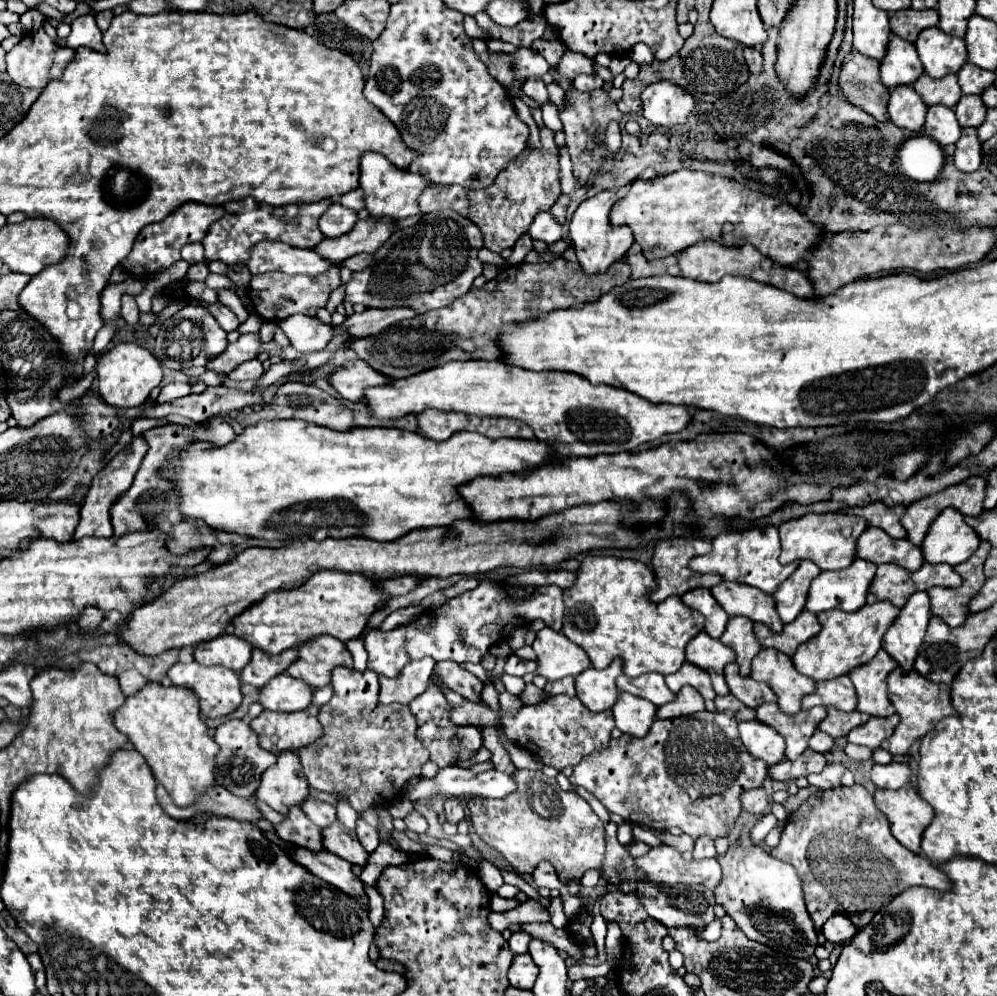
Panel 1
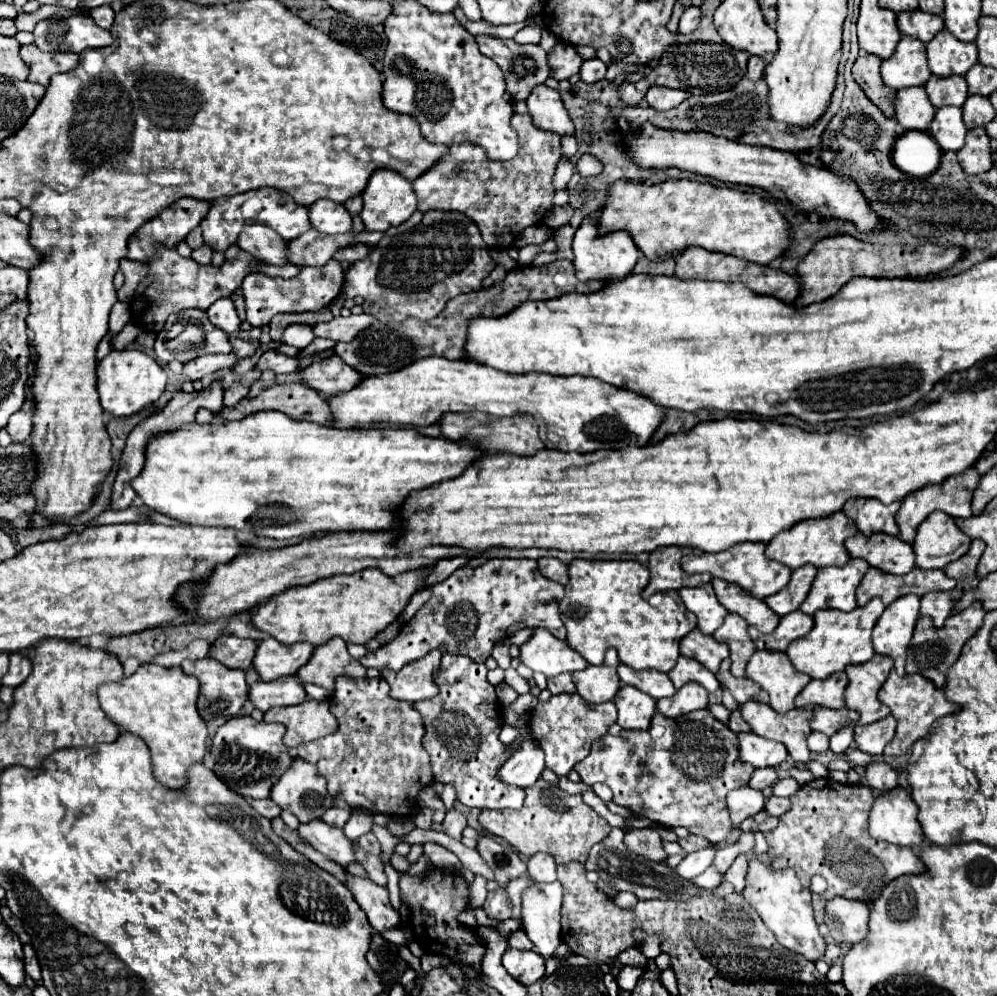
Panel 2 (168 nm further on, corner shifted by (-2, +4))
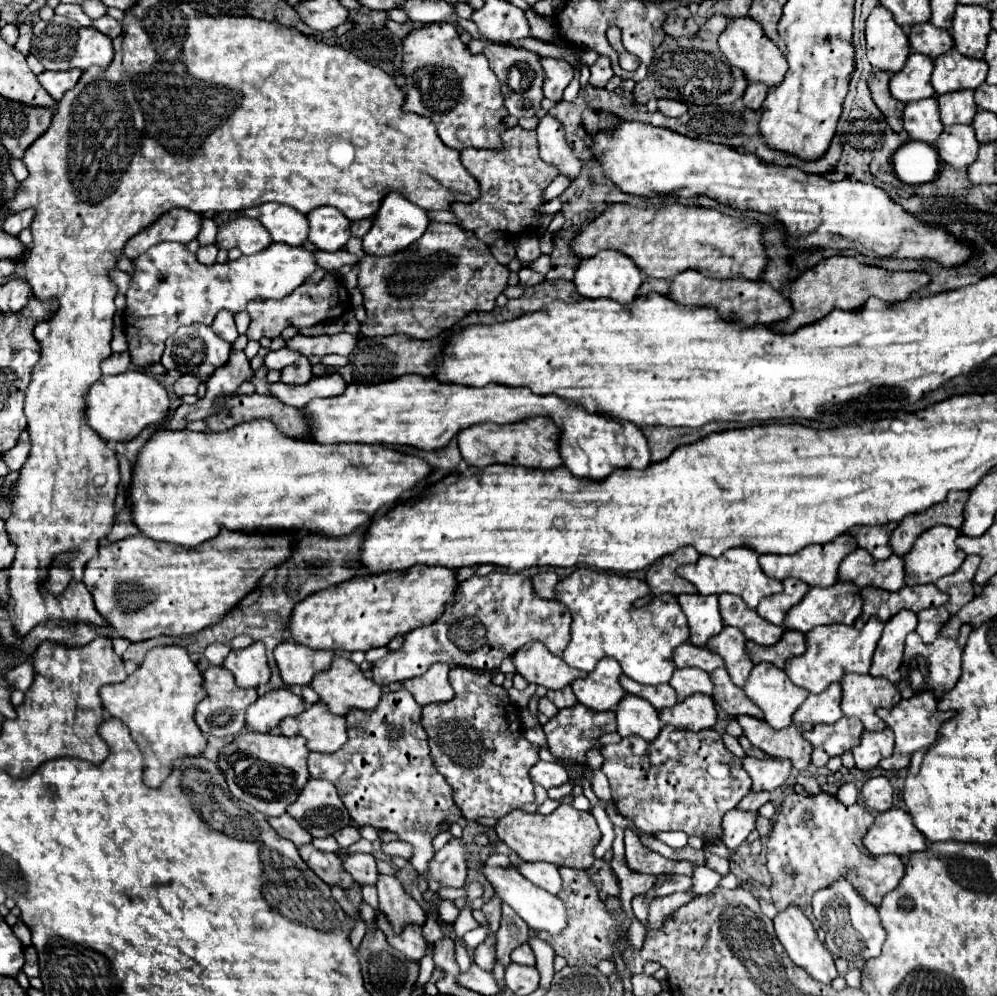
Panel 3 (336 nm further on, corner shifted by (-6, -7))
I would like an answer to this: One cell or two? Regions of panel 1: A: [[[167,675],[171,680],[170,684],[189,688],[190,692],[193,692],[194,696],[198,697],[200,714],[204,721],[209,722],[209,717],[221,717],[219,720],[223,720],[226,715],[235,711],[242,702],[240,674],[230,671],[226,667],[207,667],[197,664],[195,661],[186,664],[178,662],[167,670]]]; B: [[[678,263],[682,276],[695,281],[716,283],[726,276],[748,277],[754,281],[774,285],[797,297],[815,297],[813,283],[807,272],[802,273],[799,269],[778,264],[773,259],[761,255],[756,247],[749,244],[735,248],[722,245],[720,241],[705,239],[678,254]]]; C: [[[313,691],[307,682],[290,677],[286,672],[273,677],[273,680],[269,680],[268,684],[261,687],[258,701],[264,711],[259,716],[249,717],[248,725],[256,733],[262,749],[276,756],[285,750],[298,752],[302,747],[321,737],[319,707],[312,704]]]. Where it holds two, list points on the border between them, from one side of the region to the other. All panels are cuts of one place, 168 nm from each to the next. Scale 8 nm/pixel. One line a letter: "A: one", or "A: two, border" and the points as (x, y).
A: one
B: one
C: two, border (311, 704), (301, 710), (288, 712), (264, 710)

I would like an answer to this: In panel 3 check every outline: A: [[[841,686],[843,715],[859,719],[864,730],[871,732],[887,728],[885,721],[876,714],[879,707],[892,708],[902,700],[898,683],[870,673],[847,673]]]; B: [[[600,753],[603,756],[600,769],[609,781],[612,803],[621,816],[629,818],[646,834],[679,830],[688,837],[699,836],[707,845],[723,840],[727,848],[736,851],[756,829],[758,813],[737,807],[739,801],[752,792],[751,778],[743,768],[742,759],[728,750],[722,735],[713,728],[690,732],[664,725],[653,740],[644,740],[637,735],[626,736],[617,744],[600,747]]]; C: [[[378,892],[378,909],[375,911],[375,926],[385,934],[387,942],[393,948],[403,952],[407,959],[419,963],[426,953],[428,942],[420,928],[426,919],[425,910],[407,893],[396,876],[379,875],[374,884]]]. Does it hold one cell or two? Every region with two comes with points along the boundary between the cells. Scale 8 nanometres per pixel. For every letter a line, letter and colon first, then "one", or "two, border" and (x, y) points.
A: one
B: two, border (736, 807), (728, 810), (721, 818), (723, 839)
C: two, border (378, 909), (386, 913), (391, 926), (398, 932), (410, 923), (415, 923), (419, 927)

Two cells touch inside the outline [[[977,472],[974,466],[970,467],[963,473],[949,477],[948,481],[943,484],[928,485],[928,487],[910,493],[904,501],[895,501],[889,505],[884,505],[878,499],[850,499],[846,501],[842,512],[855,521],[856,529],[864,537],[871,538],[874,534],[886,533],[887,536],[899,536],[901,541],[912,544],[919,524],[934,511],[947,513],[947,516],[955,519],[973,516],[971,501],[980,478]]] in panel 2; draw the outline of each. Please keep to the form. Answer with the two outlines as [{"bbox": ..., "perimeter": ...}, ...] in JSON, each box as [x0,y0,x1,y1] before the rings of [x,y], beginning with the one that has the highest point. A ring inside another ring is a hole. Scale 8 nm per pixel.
[{"bbox":[895,466,980,544],"perimeter":[[[973,466],[965,472],[949,477],[948,481],[939,485],[928,485],[919,491],[910,493],[907,498],[902,501],[899,510],[895,514],[895,522],[899,529],[899,539],[905,543],[912,544],[915,540],[919,524],[926,520],[930,513],[939,510],[947,513],[947,516],[957,518],[968,518],[973,516],[971,501],[973,492],[977,488],[980,478],[977,469]]]},{"bbox":[842,499,901,538],"perimeter":[[[850,499],[846,501],[842,512],[855,521],[856,529],[864,537],[871,538],[877,533],[898,536],[899,529],[895,522],[895,514],[901,503],[901,501],[895,501],[884,505],[878,499]]]}]

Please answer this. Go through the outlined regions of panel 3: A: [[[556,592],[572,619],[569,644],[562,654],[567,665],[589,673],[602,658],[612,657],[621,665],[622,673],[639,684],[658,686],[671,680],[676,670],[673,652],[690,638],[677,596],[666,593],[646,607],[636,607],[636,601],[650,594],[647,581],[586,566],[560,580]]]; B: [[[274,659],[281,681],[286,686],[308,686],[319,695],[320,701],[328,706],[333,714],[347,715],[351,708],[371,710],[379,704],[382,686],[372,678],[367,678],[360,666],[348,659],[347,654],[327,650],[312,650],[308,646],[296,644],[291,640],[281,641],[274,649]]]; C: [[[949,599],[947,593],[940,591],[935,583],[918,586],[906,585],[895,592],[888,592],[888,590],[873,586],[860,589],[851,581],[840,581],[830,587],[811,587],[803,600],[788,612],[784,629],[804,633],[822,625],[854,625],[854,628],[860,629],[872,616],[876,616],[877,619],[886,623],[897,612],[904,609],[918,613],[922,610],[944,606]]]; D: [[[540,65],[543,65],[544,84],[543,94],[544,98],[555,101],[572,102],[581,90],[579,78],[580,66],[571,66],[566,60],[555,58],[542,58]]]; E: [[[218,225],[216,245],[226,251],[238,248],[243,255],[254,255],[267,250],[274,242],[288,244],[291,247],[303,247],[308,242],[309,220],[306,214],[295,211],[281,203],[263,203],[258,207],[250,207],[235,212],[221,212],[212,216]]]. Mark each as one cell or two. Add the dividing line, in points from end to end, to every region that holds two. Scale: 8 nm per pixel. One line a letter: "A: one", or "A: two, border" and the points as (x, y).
A: one
B: two, border (336, 653), (328, 666), (312, 678), (310, 684)
C: two, border (861, 589), (860, 595), (863, 603), (860, 613), (853, 622), (854, 624)
D: two, border (573, 67), (574, 74), (562, 92), (560, 98), (562, 100)
E: two, border (218, 227), (225, 221), (239, 216), (256, 218), (274, 241)

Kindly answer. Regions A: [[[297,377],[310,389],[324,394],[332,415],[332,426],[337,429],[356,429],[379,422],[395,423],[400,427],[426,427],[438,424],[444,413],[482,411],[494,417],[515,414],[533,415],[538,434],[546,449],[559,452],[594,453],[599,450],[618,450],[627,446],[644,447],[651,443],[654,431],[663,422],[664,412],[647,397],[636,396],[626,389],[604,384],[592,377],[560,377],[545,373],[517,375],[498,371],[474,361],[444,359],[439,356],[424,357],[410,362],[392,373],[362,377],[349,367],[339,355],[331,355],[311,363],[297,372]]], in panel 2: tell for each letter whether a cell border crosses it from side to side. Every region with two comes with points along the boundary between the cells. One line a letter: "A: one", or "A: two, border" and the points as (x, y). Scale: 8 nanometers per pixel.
A: two, border (362, 377), (351, 388), (331, 393), (327, 397)

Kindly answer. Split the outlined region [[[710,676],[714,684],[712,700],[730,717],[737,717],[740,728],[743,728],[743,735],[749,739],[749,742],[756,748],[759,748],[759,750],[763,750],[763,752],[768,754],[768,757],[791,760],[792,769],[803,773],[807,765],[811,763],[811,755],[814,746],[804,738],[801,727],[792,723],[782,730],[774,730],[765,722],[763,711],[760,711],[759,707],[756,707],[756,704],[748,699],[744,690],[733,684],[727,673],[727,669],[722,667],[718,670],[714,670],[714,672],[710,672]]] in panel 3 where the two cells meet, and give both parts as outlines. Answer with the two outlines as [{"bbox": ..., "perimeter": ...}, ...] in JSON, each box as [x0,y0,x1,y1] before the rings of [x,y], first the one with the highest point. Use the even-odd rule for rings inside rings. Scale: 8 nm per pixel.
[{"bbox":[710,667,764,719],"perimeter":[[[722,667],[714,670],[714,672],[710,672],[710,676],[714,684],[712,700],[730,717],[746,715],[764,719],[763,711],[760,711],[759,707],[748,699],[744,690],[733,684],[727,669]]]},{"bbox":[737,716,813,772],"perimeter":[[[737,716],[743,735],[768,757],[791,760],[792,769],[804,772],[811,763],[813,747],[804,738],[801,727],[790,724],[782,730],[774,730],[764,719],[753,716]]]}]

